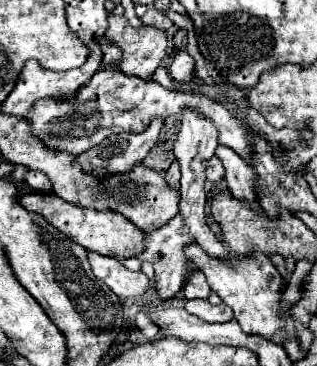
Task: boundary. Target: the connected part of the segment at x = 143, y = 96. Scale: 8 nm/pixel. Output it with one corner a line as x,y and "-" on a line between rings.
107,41
101,45
103,51
103,63
101,69
93,75
93,79
81,89
81,93
75,93
75,97
67,103
55,103
55,101
39,101
31,113
27,115
27,121
31,123
31,129
37,137
41,137
43,143
47,143
51,149
57,151
71,151
71,153
83,153
95,145
99,145
103,139
115,133
141,133
145,131
151,117
169,117
179,113
183,107
191,107
205,117
211,117
215,121
215,127
219,131
219,143
227,145
247,165
255,163
255,149
253,149
253,135
231,115
231,111
207,95
201,93
179,93
169,91
161,87
155,81
145,81
139,77
125,75
119,65
123,51
119,45

